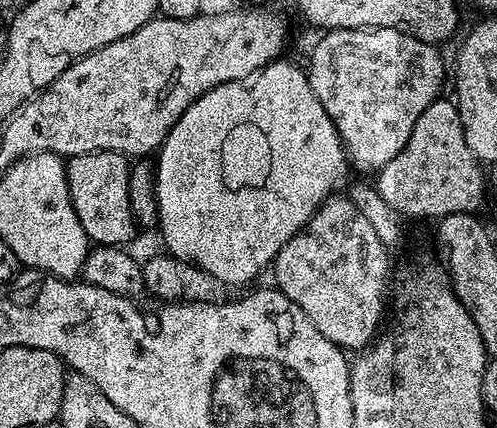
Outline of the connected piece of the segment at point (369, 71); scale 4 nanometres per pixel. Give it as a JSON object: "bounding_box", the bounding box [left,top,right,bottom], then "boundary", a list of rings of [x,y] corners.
{"bounding_box":[306,26,443,172],"boundary":[[[377,26],[374,28],[364,28],[361,30],[329,30],[322,35],[323,38],[311,50],[311,66],[306,67],[307,79],[313,88],[315,98],[321,100],[321,108],[325,108],[325,112],[329,112],[329,120],[333,120],[333,124],[339,133],[339,139],[343,142],[343,148],[347,151],[348,159],[359,170],[372,170],[378,172],[383,169],[385,164],[389,164],[389,160],[393,160],[393,156],[397,156],[405,148],[405,144],[409,140],[409,136],[413,136],[413,128],[417,124],[417,120],[421,116],[421,112],[425,112],[425,108],[429,108],[429,104],[433,104],[435,99],[440,97],[443,86],[443,58],[439,55],[440,47],[430,42],[423,42],[420,38],[414,38],[409,32],[404,32],[399,28],[385,28]]]}

